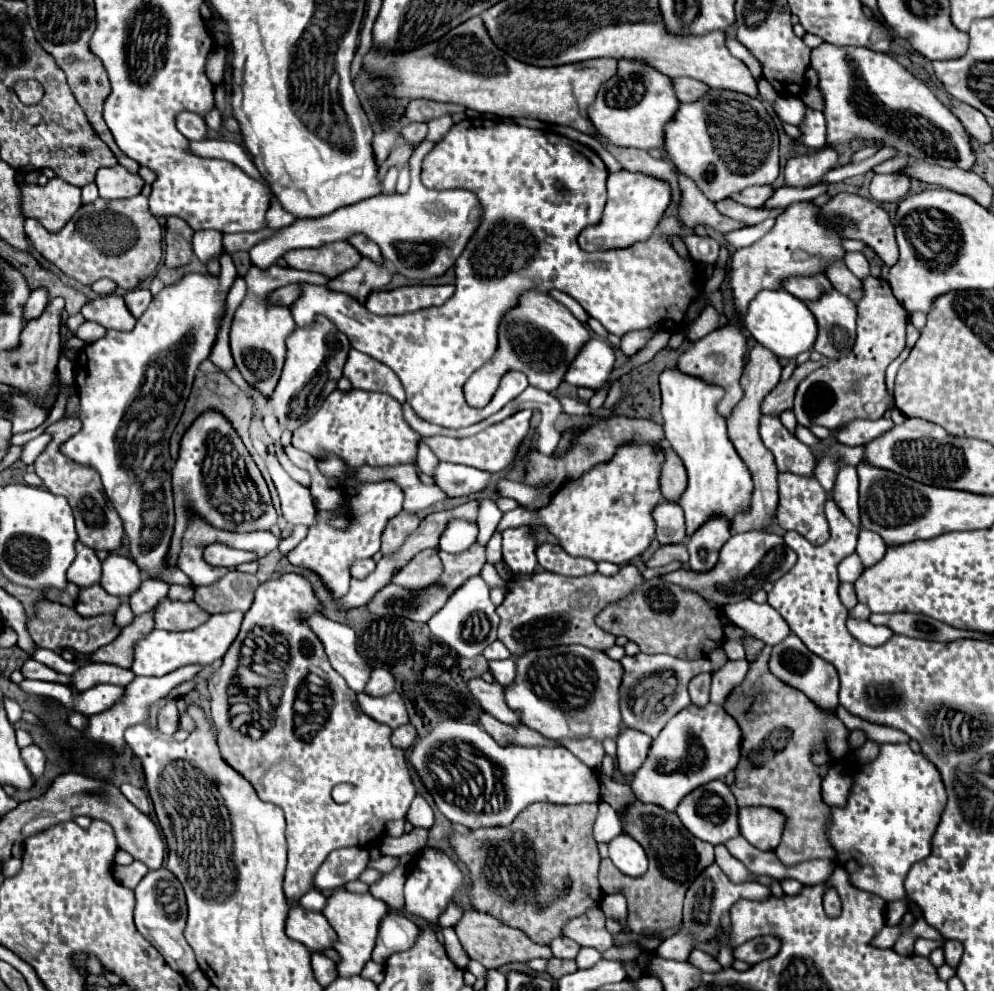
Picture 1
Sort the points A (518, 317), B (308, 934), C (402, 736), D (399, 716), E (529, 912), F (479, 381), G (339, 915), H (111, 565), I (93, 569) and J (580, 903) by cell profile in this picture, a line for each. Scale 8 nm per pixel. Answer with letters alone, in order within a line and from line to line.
A F
B
C
D
E J
G
H
I

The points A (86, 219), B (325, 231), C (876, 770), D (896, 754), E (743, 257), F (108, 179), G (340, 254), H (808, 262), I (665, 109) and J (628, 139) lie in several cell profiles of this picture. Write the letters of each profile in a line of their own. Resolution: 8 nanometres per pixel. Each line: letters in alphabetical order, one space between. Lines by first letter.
A
B
C D
E H
F
G
I J

